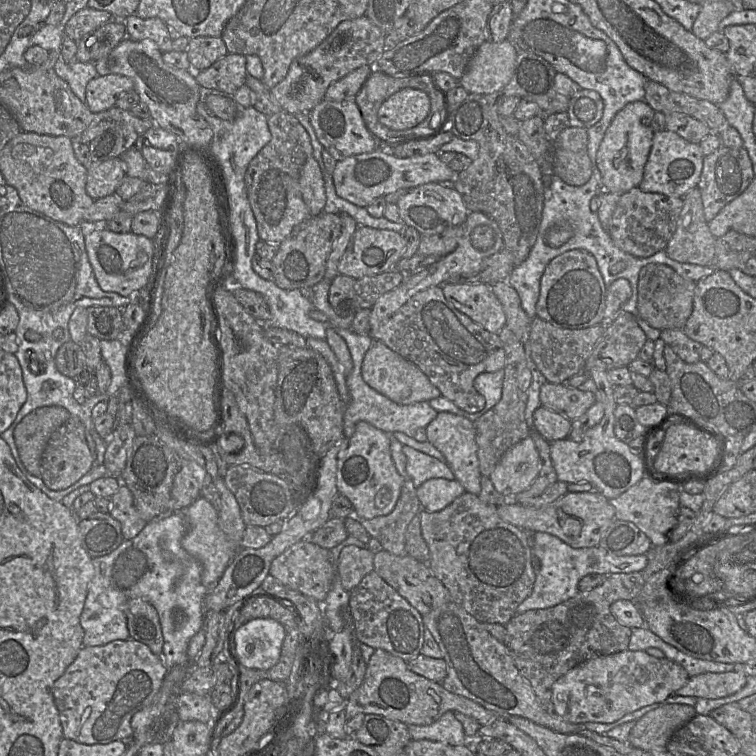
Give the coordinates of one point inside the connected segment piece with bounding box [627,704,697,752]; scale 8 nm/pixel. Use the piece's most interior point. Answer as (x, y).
(652, 731)

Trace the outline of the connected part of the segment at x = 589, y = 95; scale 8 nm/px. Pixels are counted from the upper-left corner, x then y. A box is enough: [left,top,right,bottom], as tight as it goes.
[568,89,603,129]

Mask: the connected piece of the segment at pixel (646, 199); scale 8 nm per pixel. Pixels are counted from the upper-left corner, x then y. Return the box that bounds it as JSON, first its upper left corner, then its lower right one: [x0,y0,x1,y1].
[610,187,682,258]

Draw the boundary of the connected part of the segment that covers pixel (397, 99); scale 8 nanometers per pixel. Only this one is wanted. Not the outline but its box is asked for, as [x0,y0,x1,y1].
[378,88,430,130]

